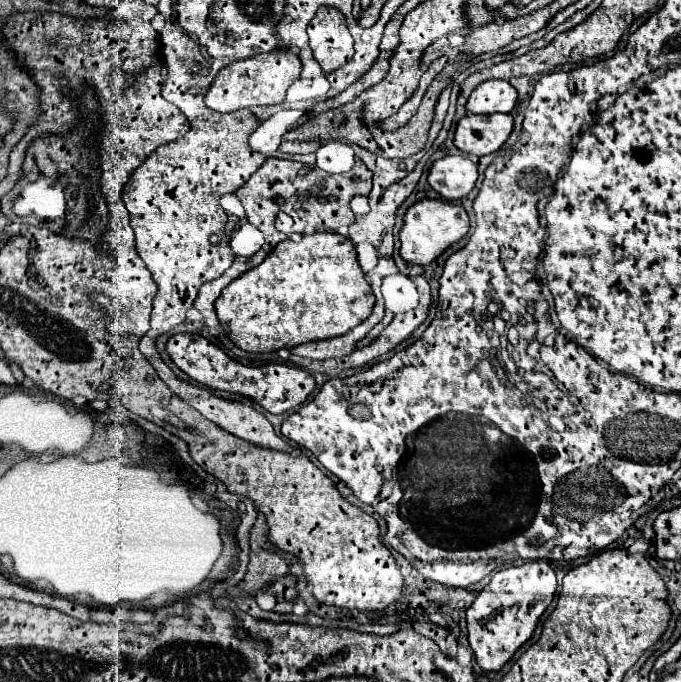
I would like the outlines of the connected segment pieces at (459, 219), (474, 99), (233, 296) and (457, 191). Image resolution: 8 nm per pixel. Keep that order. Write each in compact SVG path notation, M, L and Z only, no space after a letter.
M421 200L413 204L405 214L405 224L399 232L401 238L401 256L419 266L431 264L437 256L441 256L451 244L461 240L469 230L469 216L463 206L441 202L441 200Z
M489 80L479 84L469 100L467 112L471 114L495 114L495 112L511 112L517 104L517 92L507 80Z
M315 232L301 236L299 242L279 242L259 266L223 288L215 310L235 346L261 354L341 336L361 324L373 304L375 296L357 262L353 242L335 232Z
M445 156L433 162L429 186L445 200L465 198L477 182L477 164L467 156Z

